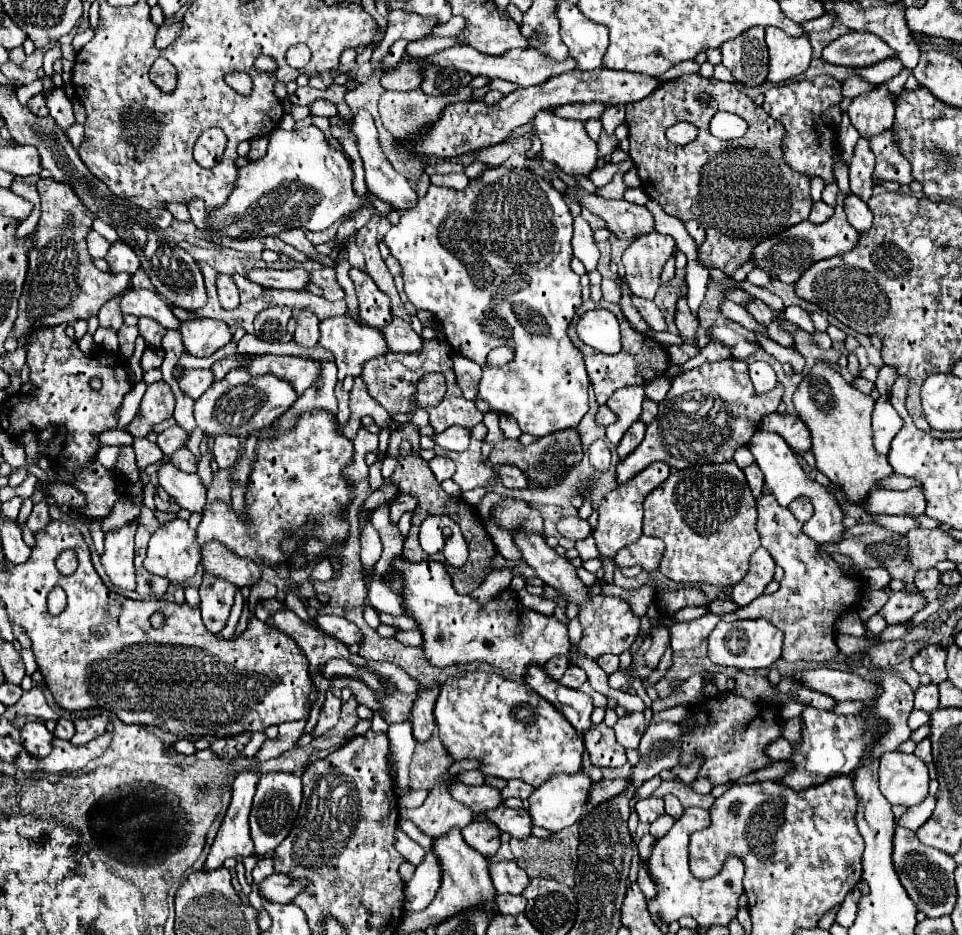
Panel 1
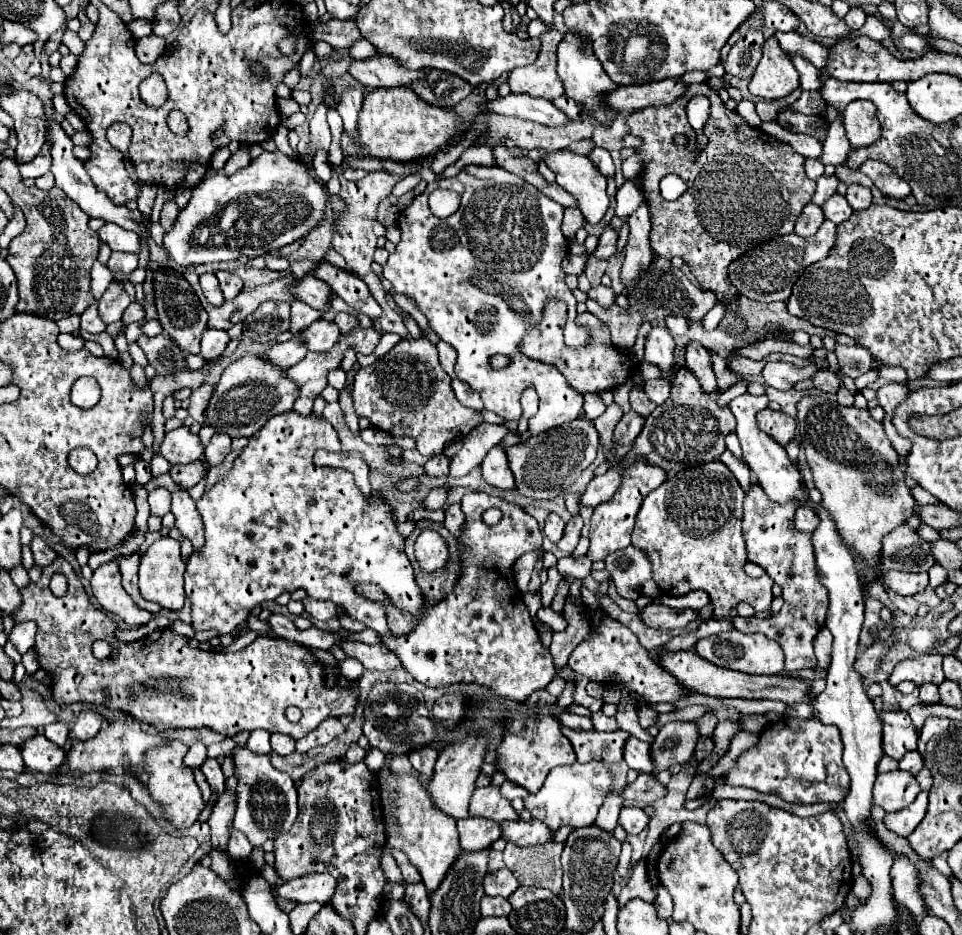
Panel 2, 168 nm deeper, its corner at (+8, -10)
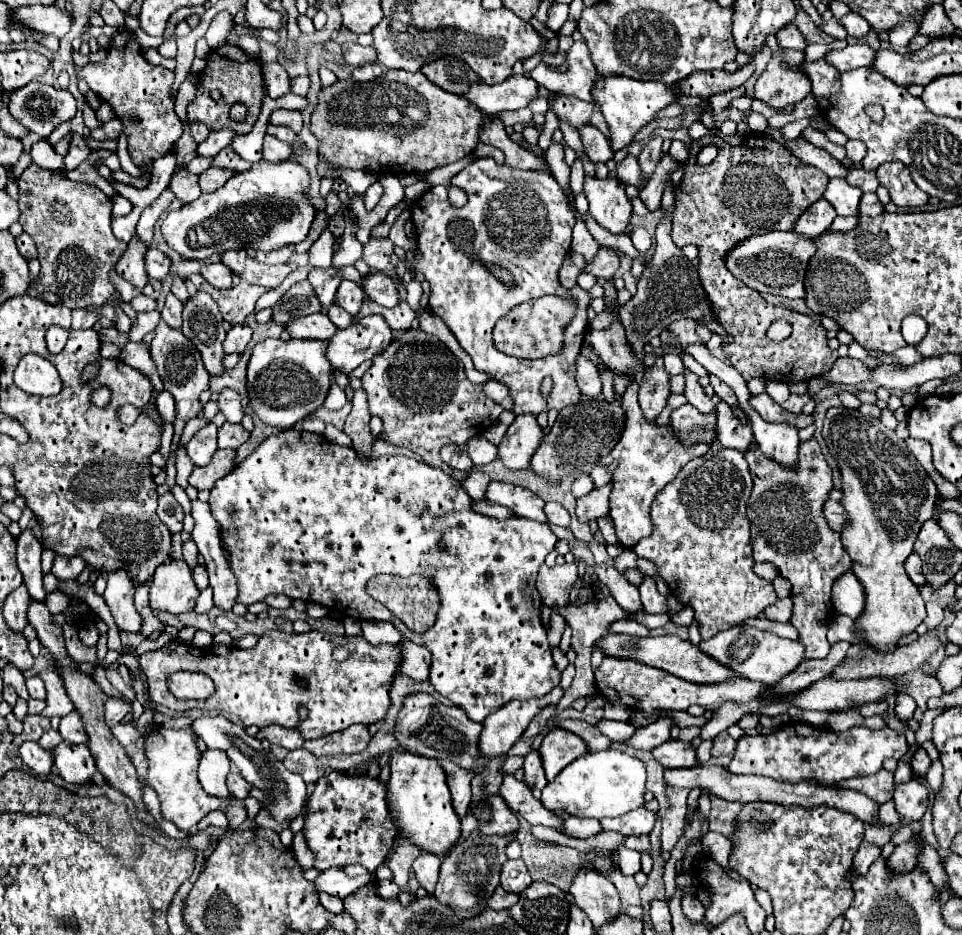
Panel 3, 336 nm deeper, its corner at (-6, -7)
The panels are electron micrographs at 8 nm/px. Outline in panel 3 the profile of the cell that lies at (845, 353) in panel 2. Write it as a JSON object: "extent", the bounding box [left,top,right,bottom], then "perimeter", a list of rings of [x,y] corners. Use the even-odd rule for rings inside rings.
{"extent":[871,345,923,365],"perimeter":[[[907,345],[903,349],[897,349],[891,355],[885,355],[885,353],[871,353],[871,355],[875,359],[883,361],[883,363],[899,363],[899,365],[915,365],[915,363],[923,361],[923,355],[915,347],[911,347],[911,345]]]}

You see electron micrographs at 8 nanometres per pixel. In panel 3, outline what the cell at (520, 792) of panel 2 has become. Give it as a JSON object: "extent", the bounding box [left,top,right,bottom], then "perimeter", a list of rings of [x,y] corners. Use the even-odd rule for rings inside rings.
{"extent":[523,751,547,789],"perimeter":[[[531,751],[525,757],[523,771],[525,771],[525,783],[527,783],[527,787],[531,787],[531,789],[543,789],[547,785],[539,751]]]}

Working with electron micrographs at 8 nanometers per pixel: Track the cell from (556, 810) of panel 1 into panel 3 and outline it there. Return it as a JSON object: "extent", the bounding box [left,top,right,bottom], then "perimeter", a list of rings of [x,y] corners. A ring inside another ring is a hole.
{"extent":[541,747,647,819],"perimeter":[[[609,747],[605,751],[585,753],[583,757],[567,765],[555,777],[555,781],[547,783],[541,795],[541,803],[553,813],[563,811],[575,817],[595,817],[595,819],[619,817],[623,813],[643,807],[645,779],[647,779],[647,773],[645,773],[643,761],[639,761],[637,757],[631,757],[629,753]]]}

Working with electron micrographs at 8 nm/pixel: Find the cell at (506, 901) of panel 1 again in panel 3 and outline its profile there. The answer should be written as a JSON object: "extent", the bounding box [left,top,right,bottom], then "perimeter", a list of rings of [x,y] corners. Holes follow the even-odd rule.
{"extent":[487,887,519,909],"perimeter":[[[499,887],[499,889],[495,889],[495,893],[489,897],[487,905],[489,905],[491,909],[509,909],[509,907],[513,907],[517,901],[519,901],[519,895],[517,895],[517,893],[507,893],[503,887]]]}

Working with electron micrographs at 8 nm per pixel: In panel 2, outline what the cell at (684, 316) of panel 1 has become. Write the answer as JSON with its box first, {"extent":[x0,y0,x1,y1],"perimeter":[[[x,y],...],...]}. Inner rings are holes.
{"extent":[685,340,717,392],"perimeter":[[[695,340],[687,342],[687,346],[685,346],[685,364],[687,364],[689,370],[693,370],[697,374],[705,392],[713,392],[717,388],[717,378],[715,378],[713,368],[711,368],[709,354],[699,342],[695,342]]]}

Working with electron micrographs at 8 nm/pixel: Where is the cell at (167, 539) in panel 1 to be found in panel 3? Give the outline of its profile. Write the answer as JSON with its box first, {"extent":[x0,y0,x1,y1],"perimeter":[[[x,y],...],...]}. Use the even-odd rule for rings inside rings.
{"extent":[149,559,199,615],"perimeter":[[[171,559],[157,567],[149,589],[149,605],[153,611],[181,615],[195,607],[197,597],[199,591],[195,587],[193,573],[183,559]]]}

